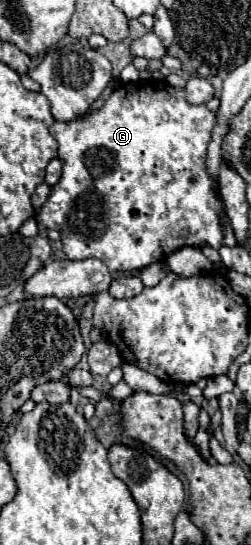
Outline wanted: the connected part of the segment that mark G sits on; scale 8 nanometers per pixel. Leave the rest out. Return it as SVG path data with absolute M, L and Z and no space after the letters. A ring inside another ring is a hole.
M141 79L137 83L125 83L121 87L117 87L111 97L105 101L105 105L89 115L89 117L79 117L71 123L53 123L49 127L49 133L57 139L59 143L59 159L63 163L63 175L57 181L57 185L53 185L49 199L43 203L41 213L39 213L39 221L45 227L53 227L61 233L61 243L63 243L63 253L71 259L71 261L83 261L89 257L101 259L109 271L137 271L137 269L145 269L151 263L157 261L165 261L171 253L183 249L183 247L213 247L213 249L221 249L223 245L223 225L221 225L221 213L225 211L221 197L215 193L217 189L217 179L209 175L207 171L207 149L211 143L211 133L213 127L217 125L217 115L213 111L209 111L205 105L191 105L185 99L185 91L183 89L175 89L171 87L167 81L159 81L159 79Z

